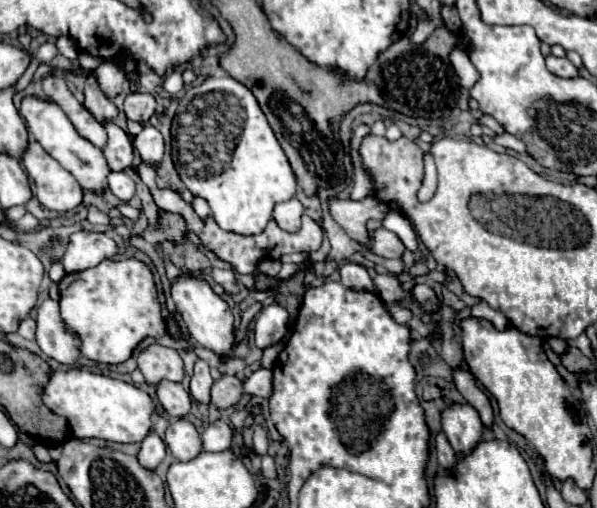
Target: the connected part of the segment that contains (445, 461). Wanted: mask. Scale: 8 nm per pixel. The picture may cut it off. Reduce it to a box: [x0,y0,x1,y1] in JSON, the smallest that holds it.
[436,433,456,471]

